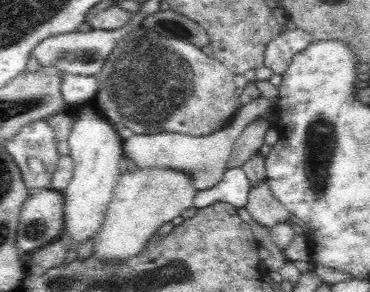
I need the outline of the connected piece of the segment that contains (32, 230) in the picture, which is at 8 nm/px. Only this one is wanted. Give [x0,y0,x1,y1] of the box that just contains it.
[16,187,64,257]

